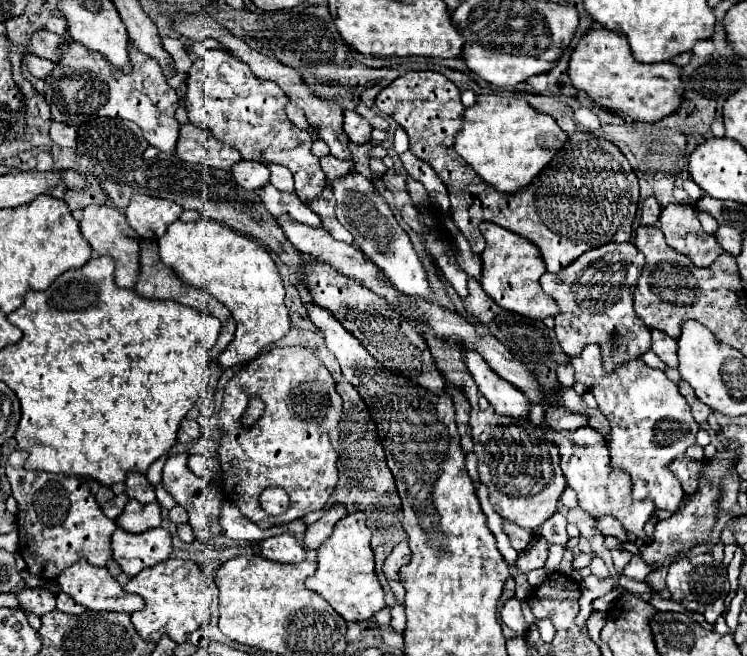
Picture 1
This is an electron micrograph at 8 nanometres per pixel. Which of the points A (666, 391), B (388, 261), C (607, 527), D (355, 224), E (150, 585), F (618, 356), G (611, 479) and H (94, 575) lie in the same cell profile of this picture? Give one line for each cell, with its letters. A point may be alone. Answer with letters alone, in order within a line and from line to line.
A
B D
C
E
F
G
H

